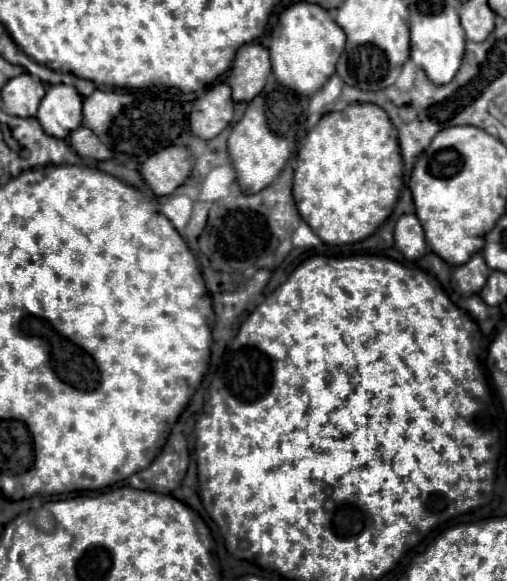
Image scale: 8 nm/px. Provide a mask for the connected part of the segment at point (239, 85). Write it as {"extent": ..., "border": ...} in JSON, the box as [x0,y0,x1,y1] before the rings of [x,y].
{"extent":[228,43,270,101],"border":[[[258,43],[242,45],[236,53],[234,65],[228,75],[234,101],[252,101],[270,75],[270,55],[268,49]]]}

